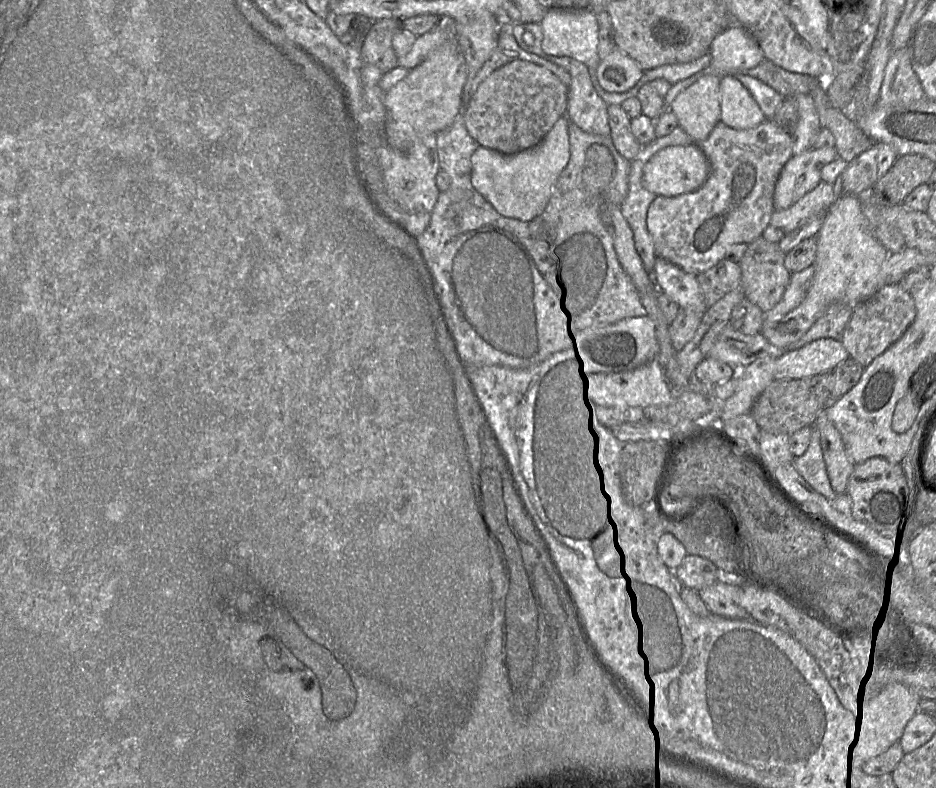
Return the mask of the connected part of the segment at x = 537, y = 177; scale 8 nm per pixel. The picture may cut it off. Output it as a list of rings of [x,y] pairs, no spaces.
[[[567,116],[560,117],[537,146],[516,154],[502,154],[480,146],[471,157],[473,188],[504,217],[530,221],[539,216],[570,159],[569,123]]]

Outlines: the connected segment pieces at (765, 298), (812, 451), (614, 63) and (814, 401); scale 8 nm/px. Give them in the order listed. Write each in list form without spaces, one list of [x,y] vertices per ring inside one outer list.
[[[758,237],[748,244],[748,248],[740,260],[741,288],[745,297],[757,305],[763,312],[768,312],[782,299],[790,282],[791,273],[785,266],[786,254],[781,251],[779,244]]]
[[[818,430],[812,431],[810,444],[802,456],[794,457],[793,464],[799,474],[826,499],[833,500],[836,497],[832,489],[826,464],[824,462]]]
[[[618,48],[602,59],[597,68],[601,87],[613,93],[630,90],[642,78],[643,73],[640,65]]]
[[[834,371],[797,380],[774,379],[755,400],[749,413],[761,431],[791,436],[804,427],[813,426],[819,412],[835,402],[832,400],[834,384]]]

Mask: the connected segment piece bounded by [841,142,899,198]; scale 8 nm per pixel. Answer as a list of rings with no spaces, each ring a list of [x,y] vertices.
[[[875,142],[853,159],[842,173],[845,195],[861,198],[892,168],[899,155],[886,143]]]

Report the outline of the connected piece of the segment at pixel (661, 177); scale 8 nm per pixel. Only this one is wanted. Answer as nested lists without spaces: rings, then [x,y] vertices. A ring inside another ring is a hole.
[[[698,144],[669,146],[656,152],[644,165],[645,187],[658,195],[679,195],[699,189],[710,175],[710,164]]]

